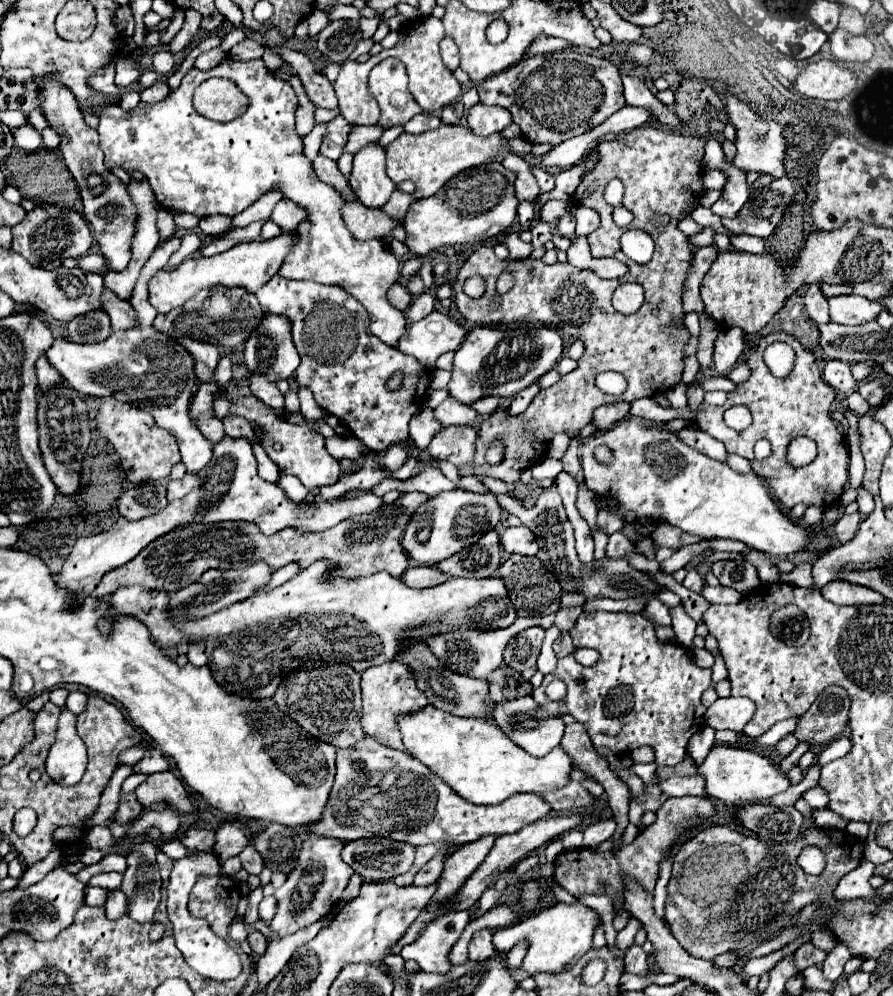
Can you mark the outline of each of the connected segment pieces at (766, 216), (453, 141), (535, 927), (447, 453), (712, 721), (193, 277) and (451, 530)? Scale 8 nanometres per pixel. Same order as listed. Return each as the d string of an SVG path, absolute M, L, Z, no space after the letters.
M791 178L773 180L769 186L751 190L751 200L741 208L735 220L723 218L723 226L735 234L749 234L769 238L779 226L785 210L795 196L795 182Z
M441 124L437 130L433 132L425 132L425 134L407 134L403 132L397 140L391 142L391 146L385 148L387 152L387 174L395 184L401 184L405 180L411 180L415 184L415 190L411 194L403 194L399 188L393 192L393 196L387 202L387 214L389 216L405 216L409 206L421 198L429 198L433 194L437 194L445 182L449 182L455 174L471 168L471 166L479 166L485 164L489 160L493 160L495 156L499 156L501 152L515 152L523 158L531 158L531 144L525 138L505 138L499 132L495 132L493 136L481 138L477 134L471 132L471 128L461 126L461 124Z
M557 902L551 908L539 910L539 914L527 916L513 926L497 930L493 934L493 944L495 944L495 948L513 948L519 942L529 942L527 956L521 966L529 976L533 976L537 972L563 974L563 972L571 970L573 964L591 948L591 938L593 938L593 930L595 930L597 922L599 922L599 916L591 908L587 908L583 904L567 906L563 902Z
M449 426L441 428L441 432L431 440L429 454L435 462L451 462L457 468L471 464L475 456L475 440L477 432L471 426Z
M719 698L705 712L705 724L715 730L733 730L741 732L743 726L751 720L755 704L747 698Z
M281 232L271 240L243 242L223 254L215 254L211 258L193 256L183 260L173 270L161 270L157 272L157 276L149 280L149 302L153 308L157 308L157 312L169 312L177 306L183 306L197 292L211 290L215 286L227 286L227 288L239 286L249 294L255 294L273 274L277 274L283 256L287 256L287 248L291 248L291 234L293 232Z
M449 490L441 492L435 498L429 498L409 520L401 546L407 556L417 564L439 564L441 560L457 554L461 548L471 546L485 532L493 530L501 520L503 508L499 508L495 496L475 494L469 490Z

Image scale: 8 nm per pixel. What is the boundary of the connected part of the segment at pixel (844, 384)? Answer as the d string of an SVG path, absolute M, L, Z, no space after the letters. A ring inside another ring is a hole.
M825 364L823 378L825 378L827 384L831 384L843 396L851 394L855 390L855 386L857 386L857 382L851 376L849 364Z

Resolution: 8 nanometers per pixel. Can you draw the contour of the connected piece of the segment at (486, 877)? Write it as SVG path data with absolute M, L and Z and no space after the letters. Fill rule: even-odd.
M571 814L571 816L545 816L545 818L541 818L541 820L535 820L533 824L527 824L527 826L521 828L519 832L513 832L513 834L507 834L507 836L499 836L499 838L495 840L495 846L493 846L491 852L487 854L485 862L477 868L475 876L471 876L471 880L467 880L467 884L463 884L463 896L459 896L459 900L455 900L455 908L471 908L471 906L481 898L481 894L483 894L491 884L495 884L495 878L497 878L501 872L505 872L505 870L509 870L511 866L515 866L515 864L517 864L519 860L523 860L527 854L541 850L541 848L543 848L547 842L551 842L553 838L557 838L557 836L561 836L561 834L573 830L575 826L581 824L581 820L583 820L581 814Z

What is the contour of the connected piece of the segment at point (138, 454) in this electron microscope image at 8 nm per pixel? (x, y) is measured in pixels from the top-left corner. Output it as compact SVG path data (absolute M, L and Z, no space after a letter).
M109 400L109 402L101 404L101 408L95 416L95 422L97 422L99 436L109 440L115 446L117 454L121 456L121 466L123 466L127 482L131 482L135 486L145 484L145 482L165 480L169 476L173 464L177 464L181 460L175 438L167 430L159 428L153 422L153 416L149 412L143 412L137 406L123 404L119 400Z

